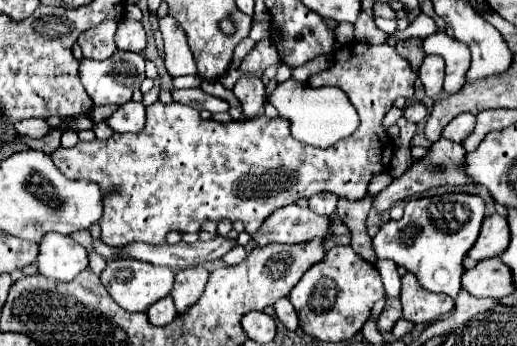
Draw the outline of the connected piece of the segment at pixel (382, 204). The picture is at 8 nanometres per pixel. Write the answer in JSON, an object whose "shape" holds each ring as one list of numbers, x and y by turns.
{"shape":[[441,137,439,141,435,141,429,149,429,153,415,161,409,171,405,171,399,179,395,179,387,189,383,189,375,201,373,201,373,207,379,209,379,211,387,211,391,209,391,205,395,205,397,201,405,201,409,197,415,197,415,195,421,195,423,191,431,189,431,187,441,187,441,185,475,185,475,181,465,175,463,167,465,167,465,155,467,151,463,149,463,145,459,143,453,143,453,141,447,141,445,137]]}

